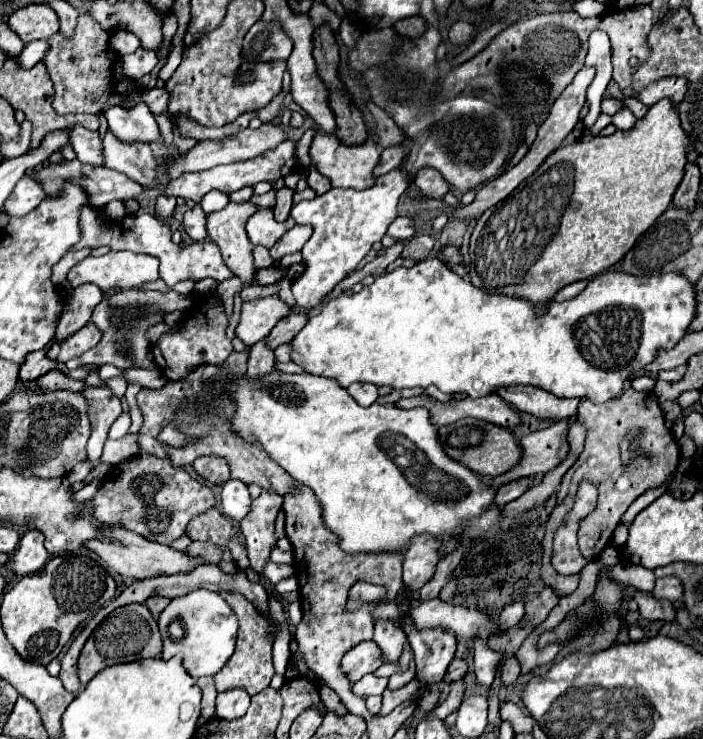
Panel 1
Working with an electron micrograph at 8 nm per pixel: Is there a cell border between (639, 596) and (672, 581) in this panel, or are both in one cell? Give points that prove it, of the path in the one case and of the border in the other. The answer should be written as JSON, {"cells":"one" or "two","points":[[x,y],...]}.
{"cells":"two","points":[[652,592],[657,599],[666,599],[673,603]]}

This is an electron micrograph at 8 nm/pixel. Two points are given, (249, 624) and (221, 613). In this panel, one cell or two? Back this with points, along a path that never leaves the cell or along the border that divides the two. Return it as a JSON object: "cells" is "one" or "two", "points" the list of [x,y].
{"cells":"two","points":[[213,677],[226,665],[230,656],[234,653],[239,630],[236,613],[230,604],[224,600],[221,593]]}

